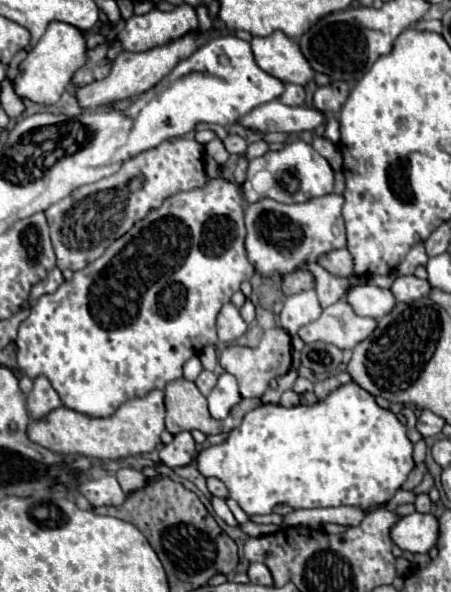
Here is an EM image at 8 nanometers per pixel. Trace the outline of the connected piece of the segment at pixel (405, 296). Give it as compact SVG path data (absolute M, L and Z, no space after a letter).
M399 276L393 282L391 292L399 302L415 302L431 292L431 284L417 276Z

